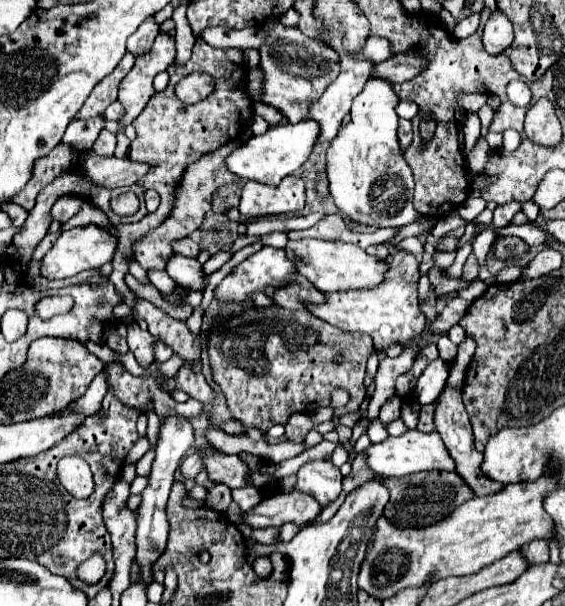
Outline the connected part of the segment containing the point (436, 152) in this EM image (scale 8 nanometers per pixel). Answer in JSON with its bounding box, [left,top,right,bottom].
[404,115,470,217]

